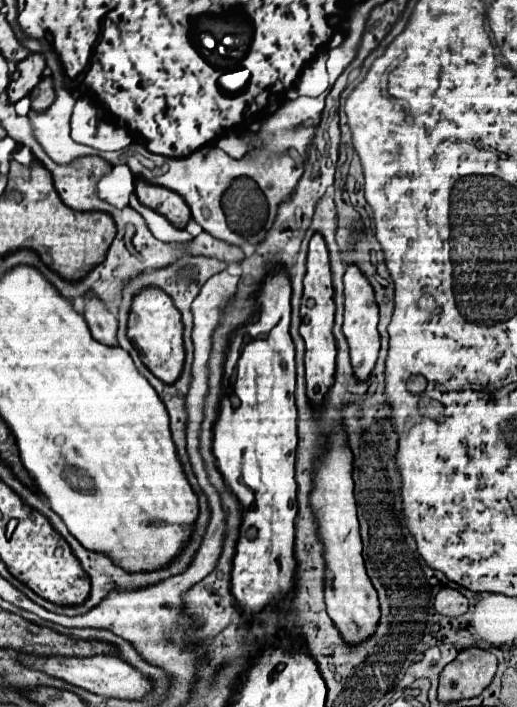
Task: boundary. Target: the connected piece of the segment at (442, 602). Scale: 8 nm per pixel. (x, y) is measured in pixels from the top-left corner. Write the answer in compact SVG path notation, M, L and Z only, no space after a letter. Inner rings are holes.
M441 589L435 597L435 609L441 615L447 613L465 613L467 611L467 597L461 595L457 589Z

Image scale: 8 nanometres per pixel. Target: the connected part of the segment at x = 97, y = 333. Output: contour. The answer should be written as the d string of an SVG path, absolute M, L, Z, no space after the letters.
M85 299L85 321L95 341L115 347L117 345L117 319L97 299Z

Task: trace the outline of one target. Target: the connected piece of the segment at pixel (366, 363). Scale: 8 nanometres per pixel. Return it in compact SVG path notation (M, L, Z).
M347 267L347 273L343 277L345 281L345 315L343 315L343 333L349 343L349 355L351 355L351 365L357 381L367 381L377 355L379 355L379 333L377 333L377 321L379 321L379 309L375 303L373 287L369 287L369 281L357 267Z

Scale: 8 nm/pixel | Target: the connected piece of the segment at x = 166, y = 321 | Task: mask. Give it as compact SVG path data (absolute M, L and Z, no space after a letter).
M143 289L135 299L129 315L129 329L127 335L131 343L137 347L141 361L147 365L147 369L161 379L163 383L171 385L181 377L183 363L185 363L185 347L183 347L183 323L181 313L175 309L169 295L165 295L161 289Z

